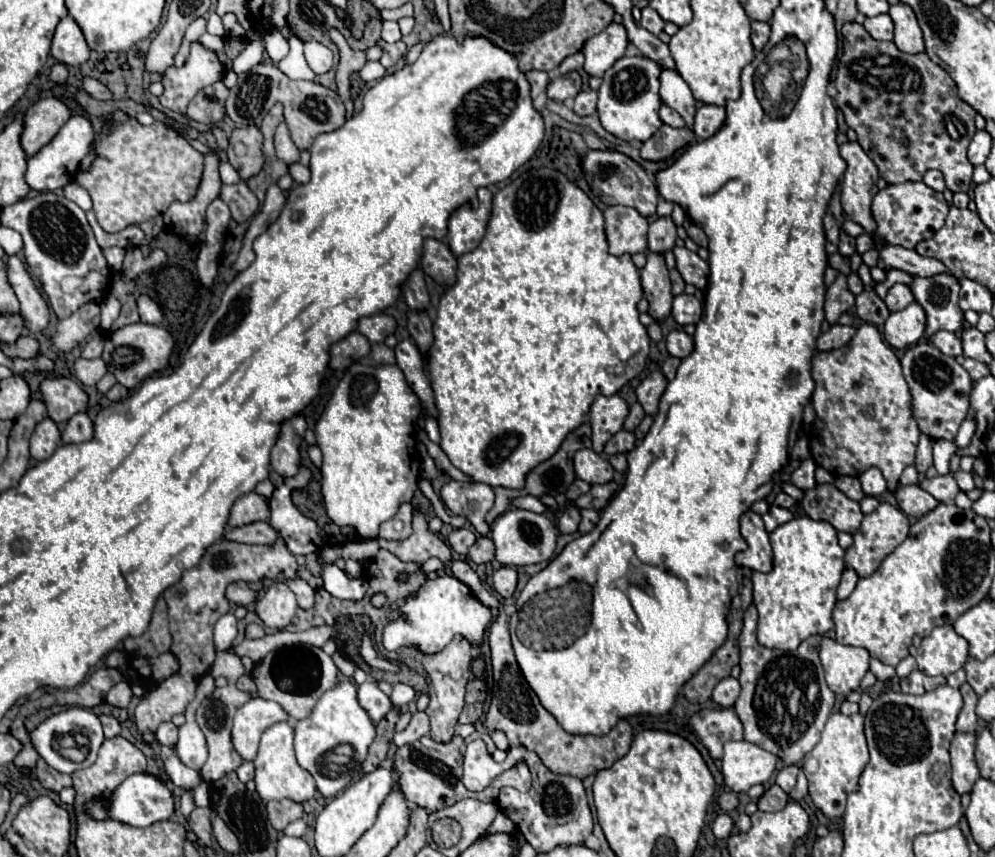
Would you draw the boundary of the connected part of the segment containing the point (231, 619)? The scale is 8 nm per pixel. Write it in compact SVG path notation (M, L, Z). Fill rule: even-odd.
M226 613L214 625L216 651L228 651L230 645L232 645L232 641L234 641L234 637L236 637L236 617L232 613Z

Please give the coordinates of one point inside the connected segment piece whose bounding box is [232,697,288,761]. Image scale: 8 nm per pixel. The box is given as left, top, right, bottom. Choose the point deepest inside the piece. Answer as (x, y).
(252, 719)

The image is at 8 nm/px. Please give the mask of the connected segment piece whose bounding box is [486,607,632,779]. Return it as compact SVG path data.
M500 607L498 617L488 627L488 639L492 649L492 669L494 669L494 687L492 687L492 703L486 717L486 727L490 731L500 729L506 733L510 747L522 745L528 751L534 751L542 763L552 771L560 775L572 775L578 779L586 779L588 775L594 775L602 769L608 769L626 755L632 743L632 727L628 721L620 721L608 735L570 735L566 733L558 721L540 705L538 697L526 683L526 679L520 673L520 667L514 665L516 657L510 645L510 633L508 633L508 617L504 609Z

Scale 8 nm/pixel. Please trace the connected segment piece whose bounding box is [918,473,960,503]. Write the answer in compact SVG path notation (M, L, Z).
M952 473L944 475L944 477L934 477L934 479L924 479L918 483L924 491L928 491L930 495L934 495L940 503L946 503L946 501L952 501L956 497L956 493L960 491Z

